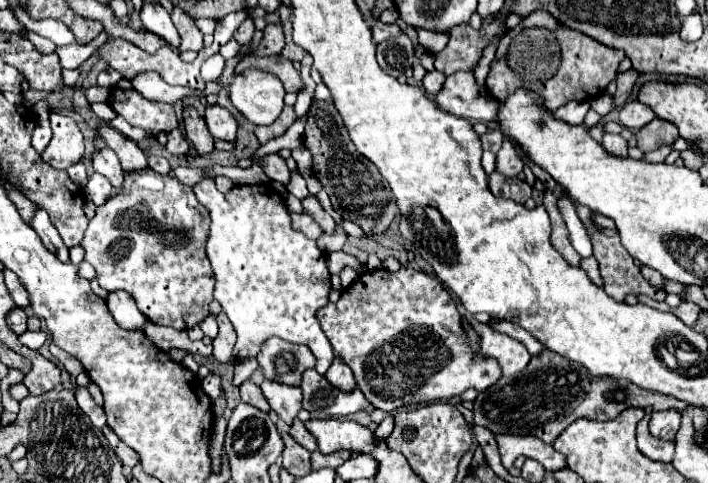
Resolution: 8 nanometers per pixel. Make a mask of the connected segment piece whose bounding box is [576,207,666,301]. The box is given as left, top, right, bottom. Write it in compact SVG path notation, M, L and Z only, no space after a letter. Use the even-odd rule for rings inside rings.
M576 207L576 211L578 211L578 217L584 221L584 225L586 225L586 229L588 229L588 235L590 235L590 239L592 239L594 257L596 257L596 261L598 261L598 265L600 265L600 275L602 275L602 279L604 279L604 291L606 291L610 297L614 297L616 301L624 301L624 295L626 295L626 293L636 293L636 295L638 295L638 293L650 293L652 299L664 299L664 297L666 297L666 291L652 287L652 285L642 277L640 267L632 261L632 257L628 255L628 251L622 247L618 235L616 235L616 237L606 237L604 233L596 231L594 223L590 221L590 215L592 215L592 213L590 213L586 207Z

